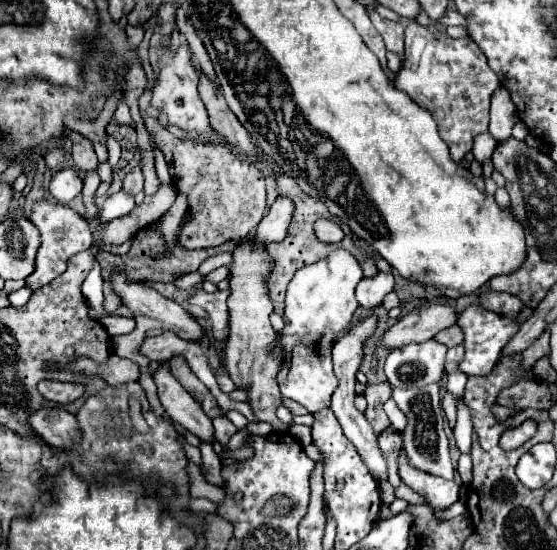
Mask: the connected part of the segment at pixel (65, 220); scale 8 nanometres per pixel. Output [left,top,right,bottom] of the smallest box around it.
[27,201,91,291]

